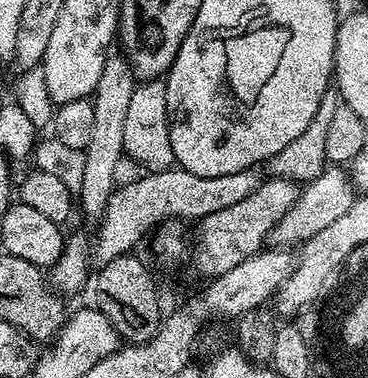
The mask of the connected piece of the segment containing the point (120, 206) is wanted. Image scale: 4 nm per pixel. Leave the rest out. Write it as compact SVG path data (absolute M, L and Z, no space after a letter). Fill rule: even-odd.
M173 166L164 172L148 172L141 180L121 183L113 191L110 202L99 217L96 228L96 256L100 262L107 262L119 256L129 255L132 248L151 228L164 224L167 220L192 220L199 222L206 214L226 210L249 194L254 194L266 179L263 167L247 168L238 174L222 174L222 178L202 178L190 174L184 168Z

